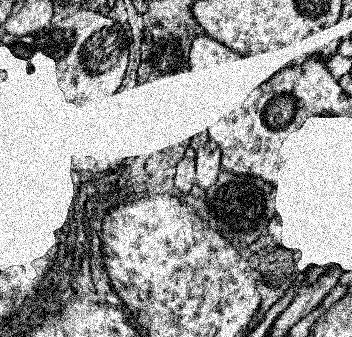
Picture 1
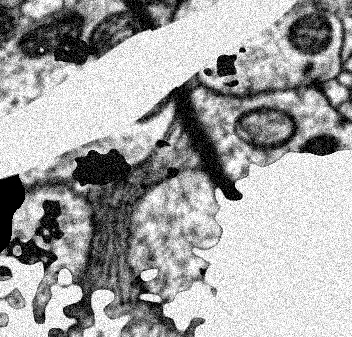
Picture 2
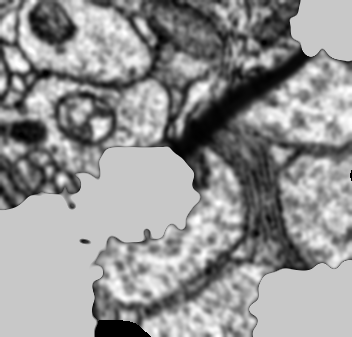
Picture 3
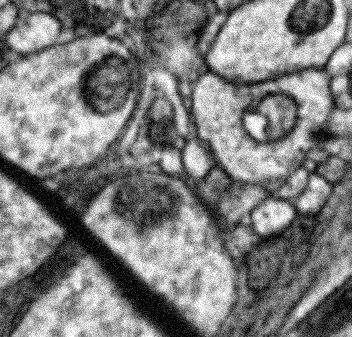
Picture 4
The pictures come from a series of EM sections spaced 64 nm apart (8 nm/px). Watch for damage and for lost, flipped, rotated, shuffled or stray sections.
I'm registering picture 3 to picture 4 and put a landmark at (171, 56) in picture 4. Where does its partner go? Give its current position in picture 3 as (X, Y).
(194, 69)

